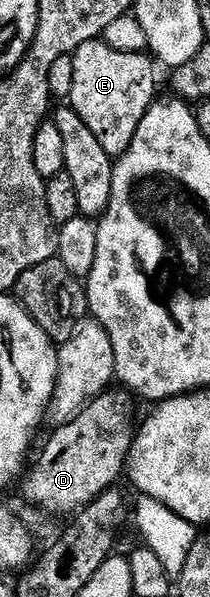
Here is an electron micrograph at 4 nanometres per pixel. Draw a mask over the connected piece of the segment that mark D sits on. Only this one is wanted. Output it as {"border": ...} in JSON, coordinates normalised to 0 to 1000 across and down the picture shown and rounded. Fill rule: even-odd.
{"border":[[[614,657],[476,660],[381,693],[314,710],[262,717],[238,740],[200,752],[181,774],[100,807],[105,826],[143,846],[243,859],[257,866],[367,863],[419,851],[486,826],[562,812],[600,771],[648,730],[648,705],[619,700]],[[124,806],[124,807],[119,807]]]}

